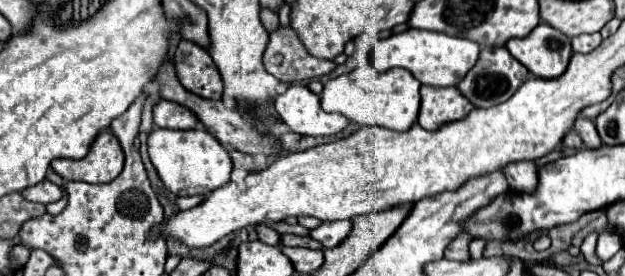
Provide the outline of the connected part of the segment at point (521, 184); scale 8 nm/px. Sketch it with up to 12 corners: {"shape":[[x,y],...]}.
{"shape":[[533,161],[509,163],[505,169],[513,193],[533,193]]}

